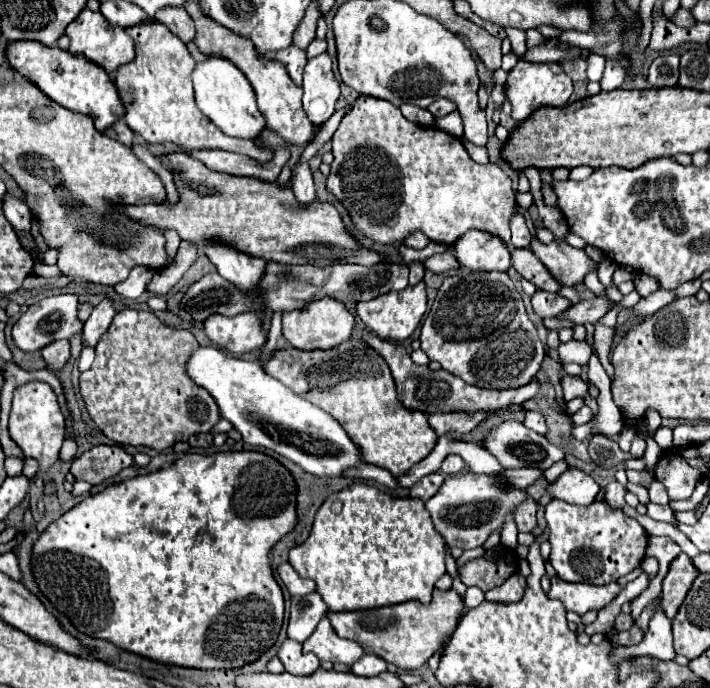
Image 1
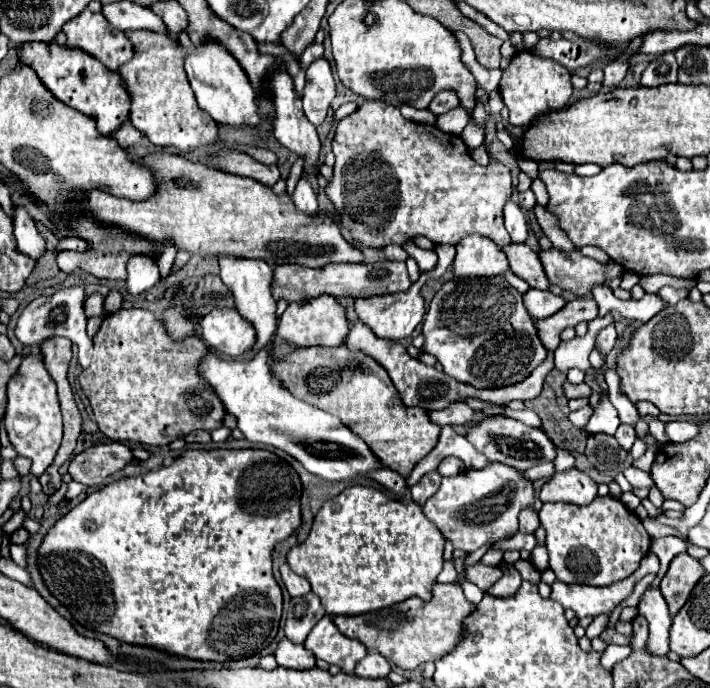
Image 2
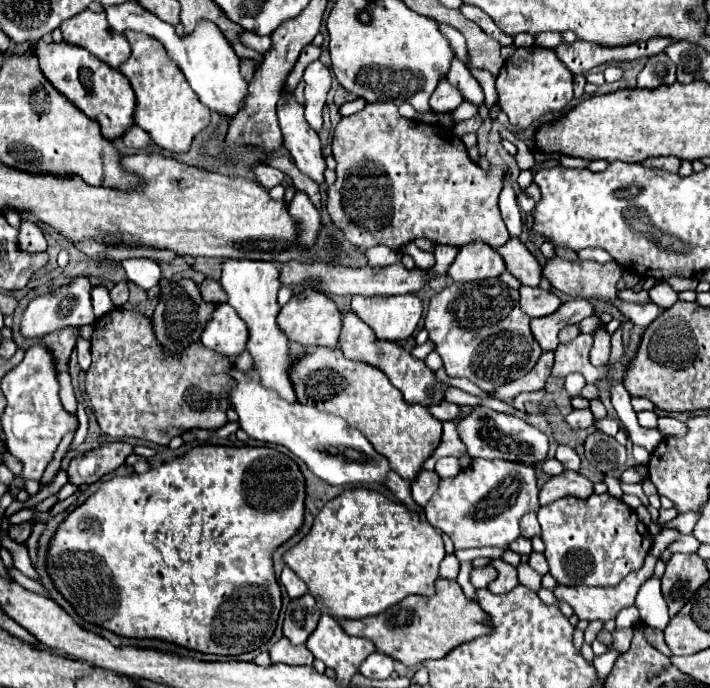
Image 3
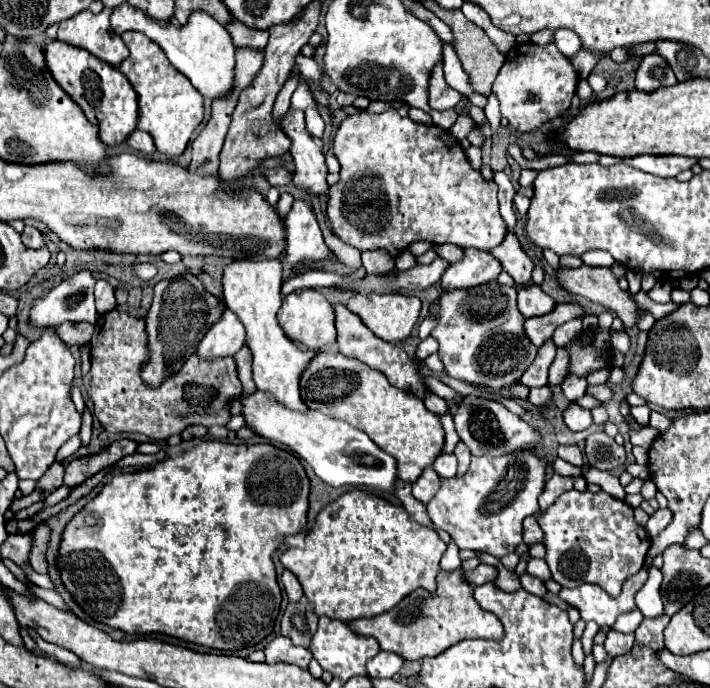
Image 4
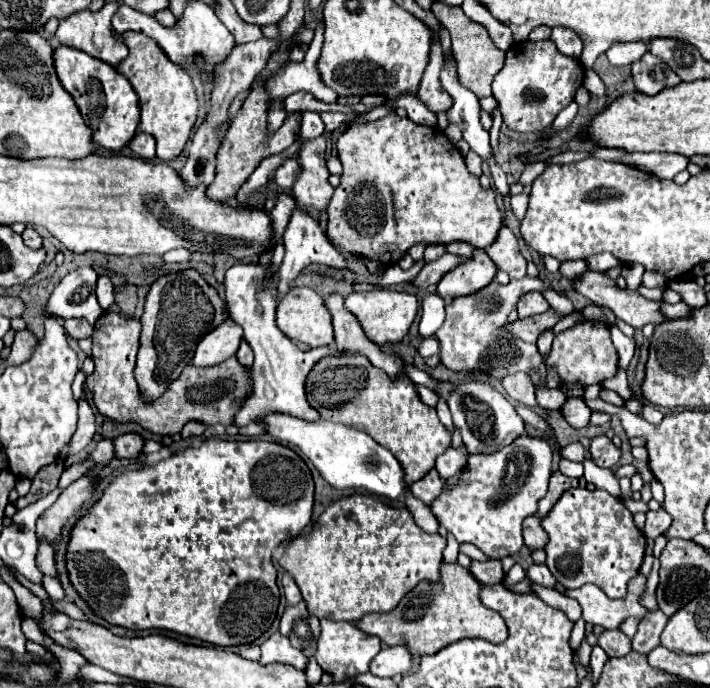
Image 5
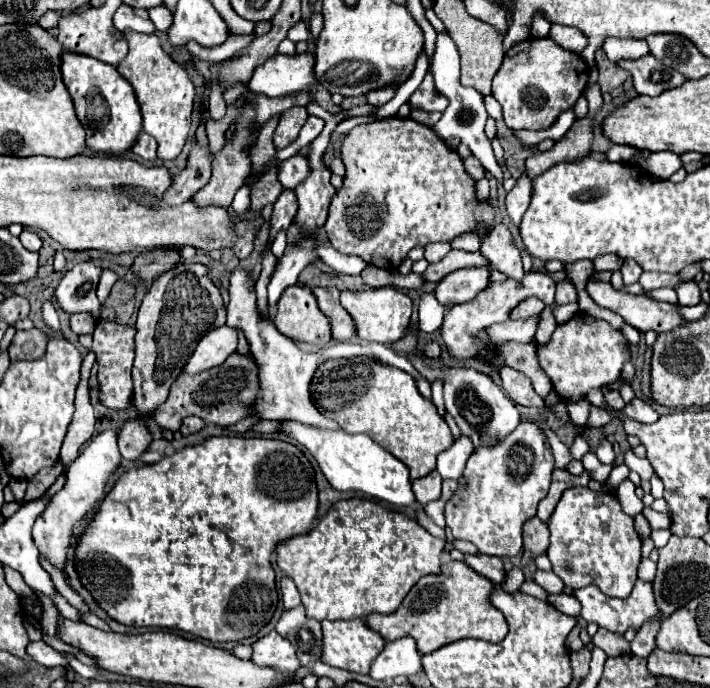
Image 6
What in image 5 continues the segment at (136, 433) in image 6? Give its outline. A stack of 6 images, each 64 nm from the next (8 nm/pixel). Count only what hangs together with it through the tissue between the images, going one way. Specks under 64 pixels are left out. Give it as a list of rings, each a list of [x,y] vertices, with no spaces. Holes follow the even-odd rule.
[[[124,434],[114,440],[116,458],[136,458],[142,452],[144,440],[138,434]]]

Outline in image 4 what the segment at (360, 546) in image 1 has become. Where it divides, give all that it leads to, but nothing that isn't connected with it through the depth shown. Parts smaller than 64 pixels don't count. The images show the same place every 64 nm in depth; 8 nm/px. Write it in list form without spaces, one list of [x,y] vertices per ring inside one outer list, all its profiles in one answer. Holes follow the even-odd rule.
[[[350,490],[330,502],[316,516],[312,530],[304,538],[304,548],[288,548],[280,556],[280,562],[296,574],[318,616],[350,622],[382,614],[418,588],[434,592],[436,576],[440,572],[440,558],[444,552],[446,544],[440,540],[438,532],[430,526],[418,524],[402,506],[390,504],[388,500],[366,490]]]

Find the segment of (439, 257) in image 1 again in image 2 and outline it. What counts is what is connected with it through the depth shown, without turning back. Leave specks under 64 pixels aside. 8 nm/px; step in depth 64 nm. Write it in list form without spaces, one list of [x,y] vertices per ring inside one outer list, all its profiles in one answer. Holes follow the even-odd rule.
[[[406,242],[406,244],[404,244],[404,250],[418,262],[418,266],[420,266],[422,272],[434,270],[436,264],[438,264],[438,256],[436,256],[434,250],[422,250],[422,248],[418,248],[414,242]]]

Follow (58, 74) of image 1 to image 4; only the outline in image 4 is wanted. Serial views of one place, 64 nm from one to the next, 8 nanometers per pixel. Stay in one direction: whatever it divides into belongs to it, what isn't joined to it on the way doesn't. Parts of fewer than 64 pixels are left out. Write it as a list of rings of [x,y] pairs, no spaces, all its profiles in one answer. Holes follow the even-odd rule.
[[[46,42],[44,44],[44,58],[46,68],[58,86],[82,108],[90,122],[98,122],[100,126],[100,140],[106,146],[116,146],[132,134],[138,120],[138,98],[126,76],[122,72],[96,56],[88,54],[86,50],[66,44],[66,42]]]

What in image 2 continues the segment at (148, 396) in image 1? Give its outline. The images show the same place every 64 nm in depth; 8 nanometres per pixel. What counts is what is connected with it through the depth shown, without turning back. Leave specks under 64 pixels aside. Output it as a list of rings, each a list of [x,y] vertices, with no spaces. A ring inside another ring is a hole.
[[[130,308],[110,314],[94,336],[92,364],[78,376],[78,382],[86,398],[90,400],[90,408],[94,412],[94,422],[98,424],[98,428],[114,442],[130,440],[148,446],[168,446],[176,438],[184,438],[194,430],[212,432],[220,428],[224,406],[196,372],[196,364],[200,356],[204,356],[204,352],[208,352],[208,348],[196,336],[186,336],[182,342],[172,340],[164,324],[148,310]]]

